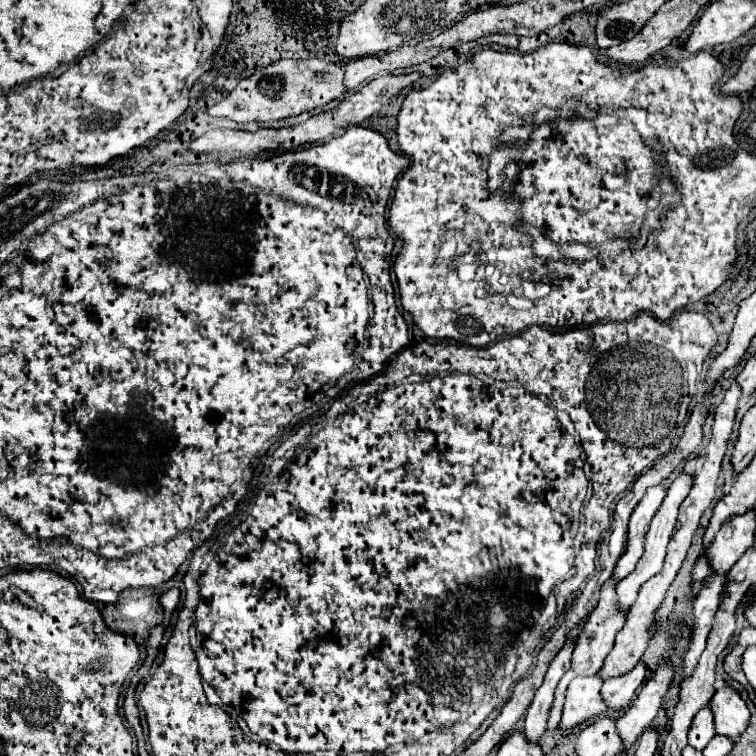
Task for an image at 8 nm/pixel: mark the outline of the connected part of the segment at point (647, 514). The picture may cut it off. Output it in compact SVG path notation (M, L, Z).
M659 483L655 487L649 487L647 493L643 495L643 499L637 503L635 511L631 513L627 551L617 561L617 567L613 571L613 575L617 579L627 577L635 569L635 563L639 561L639 557L643 555L643 545L645 545L647 531L649 531L649 523L655 517L655 513L659 511L659 507L665 499L665 491L667 491L667 487L663 483Z

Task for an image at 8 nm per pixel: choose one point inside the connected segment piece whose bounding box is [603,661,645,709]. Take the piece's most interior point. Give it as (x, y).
(617, 691)

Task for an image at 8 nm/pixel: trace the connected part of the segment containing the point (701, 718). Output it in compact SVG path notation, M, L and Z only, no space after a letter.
M703 707L699 715L695 715L691 731L689 731L689 745L695 747L697 751L703 751L707 743L715 737L715 727L713 727L713 713L709 707Z

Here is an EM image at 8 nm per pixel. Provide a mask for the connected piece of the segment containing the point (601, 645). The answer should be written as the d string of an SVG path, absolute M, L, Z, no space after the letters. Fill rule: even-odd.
M609 579L603 587L601 587L601 597L599 597L599 603L595 607L595 611L589 615L587 623L583 625L583 631L579 635L579 641L577 641L577 647L575 647L575 655L573 655L573 661L571 661L571 669L569 673L559 681L559 687L555 691L555 703L551 707L551 717L549 717L549 723L547 723L547 729L555 729L559 727L559 721L561 721L561 715L563 715L563 703L565 703L565 689L569 685L569 681L573 677L585 677L585 675L597 675L605 663L605 657L607 653L613 649L615 645L615 637L617 633L623 629L625 625L625 619L627 619L627 611L619 609L617 605L617 583L615 579Z

